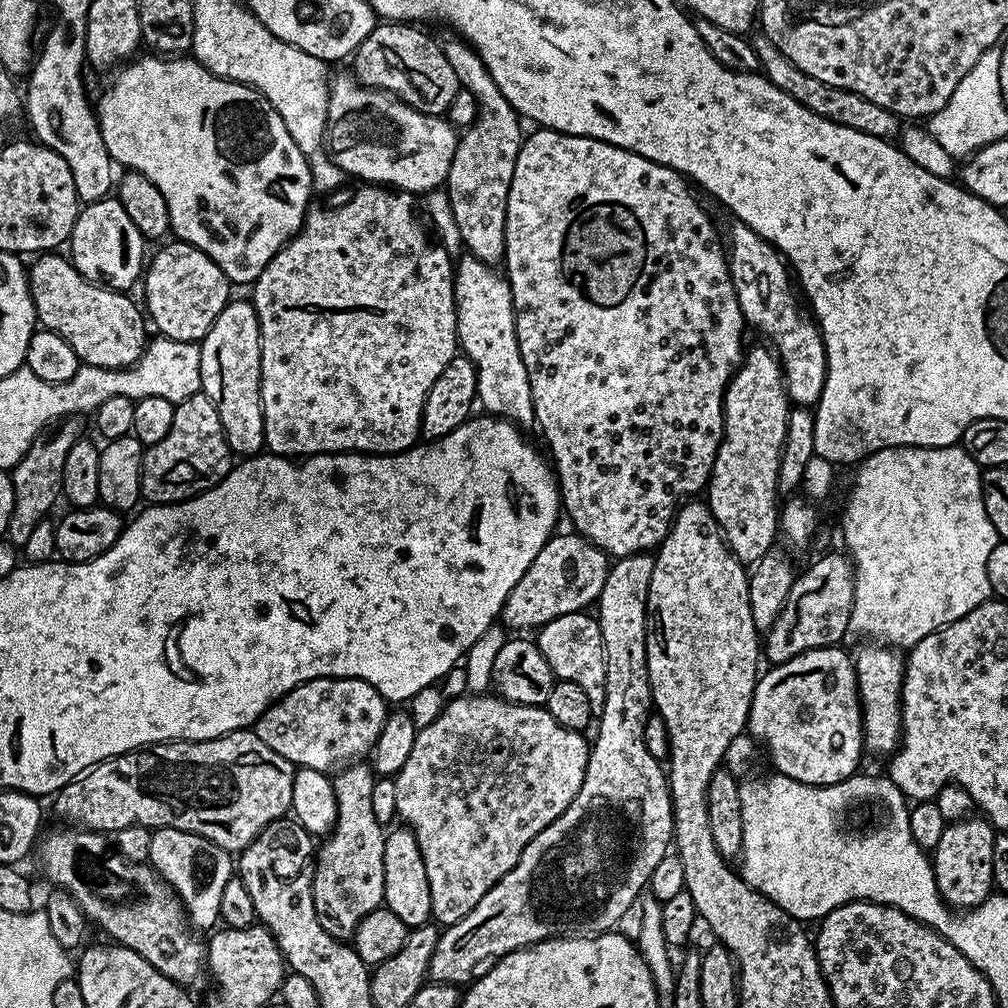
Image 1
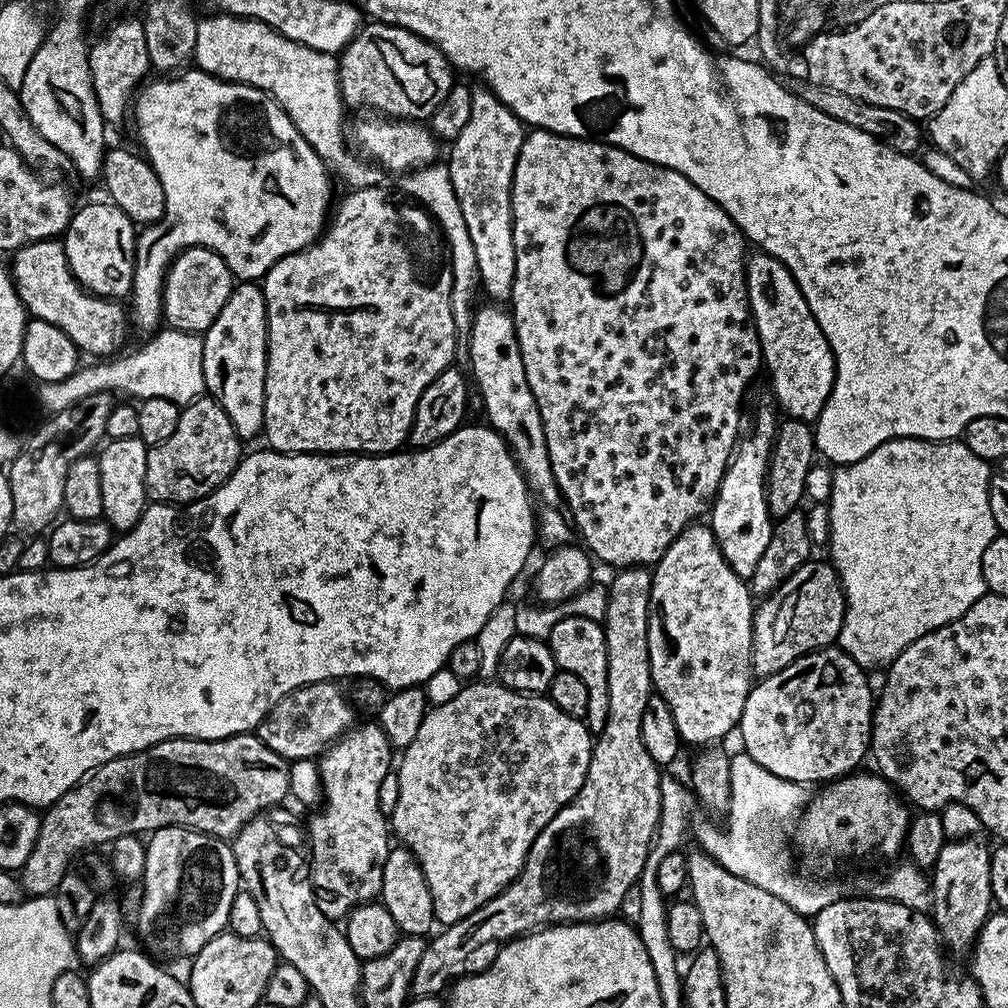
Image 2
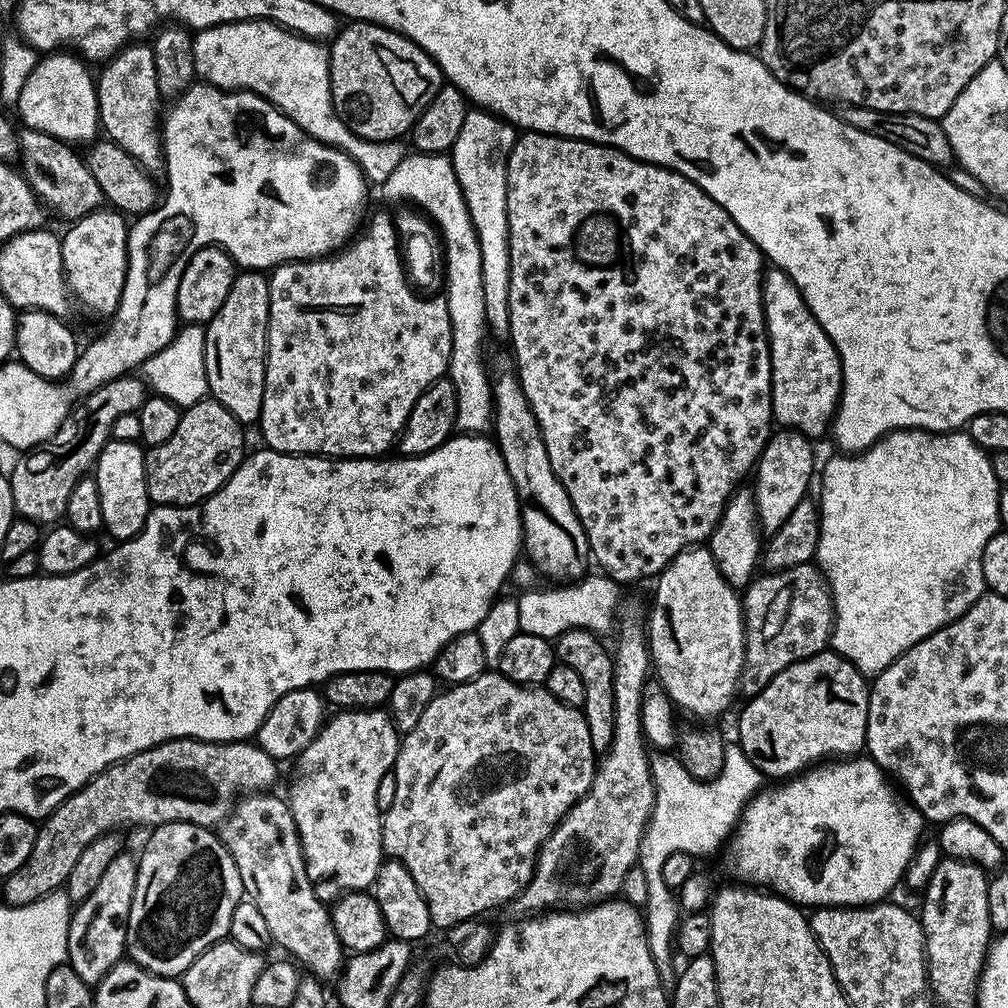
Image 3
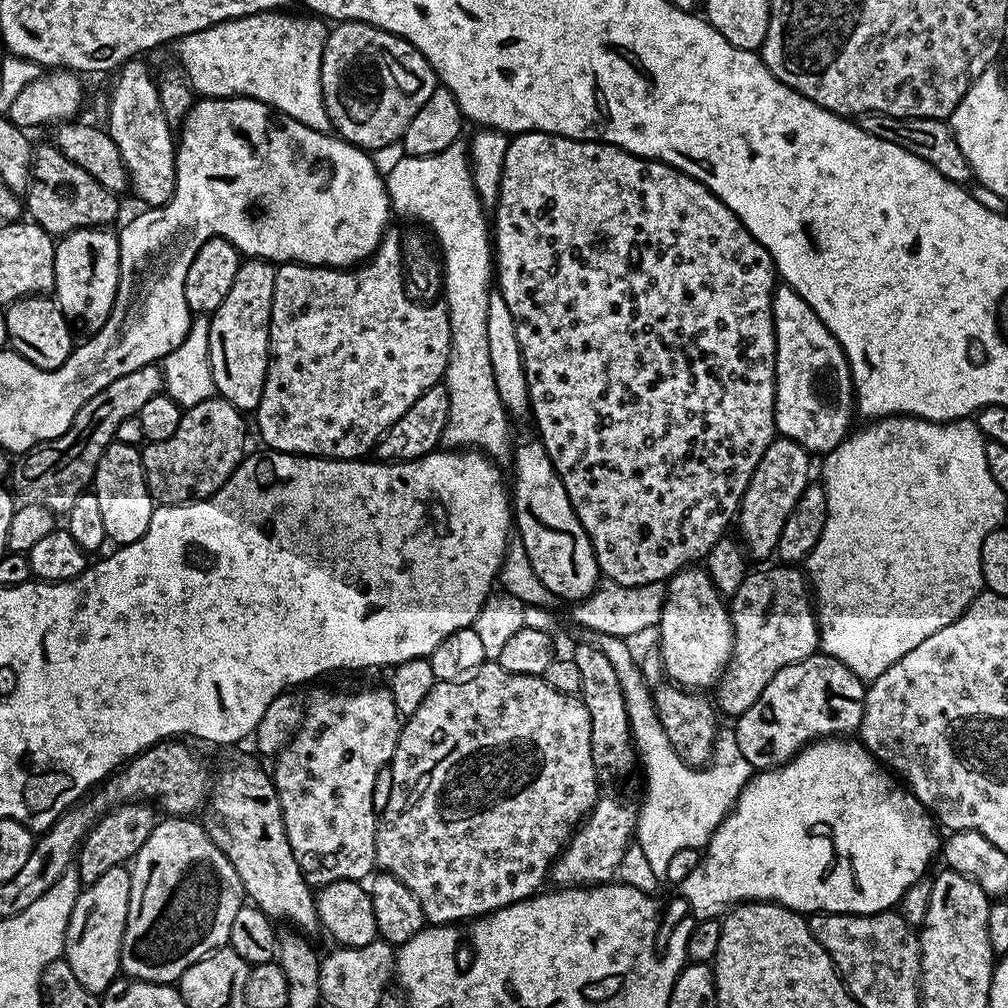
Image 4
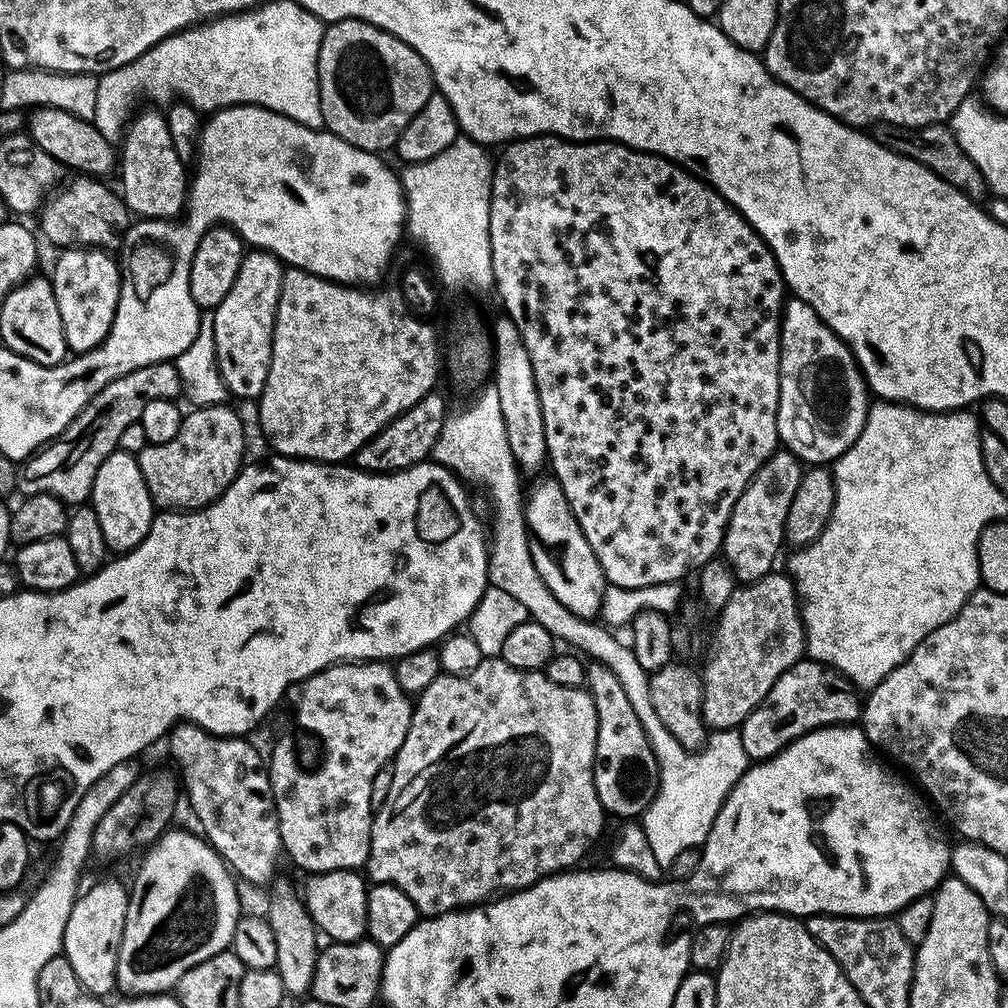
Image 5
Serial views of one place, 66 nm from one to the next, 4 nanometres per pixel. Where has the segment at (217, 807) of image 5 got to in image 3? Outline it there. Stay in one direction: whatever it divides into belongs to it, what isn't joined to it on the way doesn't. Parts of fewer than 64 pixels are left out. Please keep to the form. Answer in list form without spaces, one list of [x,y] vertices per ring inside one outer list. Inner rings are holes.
[[[265,790],[237,799],[232,813],[219,825],[218,835],[230,858],[234,858],[234,866],[238,866],[247,899],[253,900],[262,918],[266,918],[273,945],[285,948],[305,973],[321,982],[332,982],[340,975],[346,949],[332,925],[329,905],[316,897],[304,869],[304,855],[288,801],[283,795],[272,794]]]

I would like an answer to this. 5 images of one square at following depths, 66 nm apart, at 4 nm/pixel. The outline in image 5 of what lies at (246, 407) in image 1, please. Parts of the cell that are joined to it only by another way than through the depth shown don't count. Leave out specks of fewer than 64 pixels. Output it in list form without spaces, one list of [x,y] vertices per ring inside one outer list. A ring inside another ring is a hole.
[[[245,251],[242,266],[238,266],[238,278],[234,278],[234,286],[230,286],[230,294],[226,294],[211,313],[218,370],[233,397],[255,401],[264,393],[266,378],[270,374],[274,322],[285,271],[285,265],[272,253]]]

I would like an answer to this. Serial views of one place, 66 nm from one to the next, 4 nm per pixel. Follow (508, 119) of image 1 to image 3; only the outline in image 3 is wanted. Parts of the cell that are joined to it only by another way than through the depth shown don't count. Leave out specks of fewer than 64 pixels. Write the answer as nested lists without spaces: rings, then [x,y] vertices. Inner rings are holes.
[[[475,106],[469,107],[466,114],[466,122],[462,122],[462,131],[458,133],[458,142],[454,142],[450,159],[454,166],[454,174],[458,178],[458,186],[462,190],[462,198],[466,202],[466,210],[470,210],[470,222],[474,222],[474,234],[478,234],[478,250],[482,250],[482,294],[486,301],[486,322],[488,323],[488,331],[492,336],[508,336],[510,330],[510,246],[508,245],[508,215],[506,214],[506,190],[508,189],[508,159],[516,145],[518,129],[515,124],[509,124],[507,120],[503,120],[500,116],[496,116],[492,112],[485,112],[482,108]]]

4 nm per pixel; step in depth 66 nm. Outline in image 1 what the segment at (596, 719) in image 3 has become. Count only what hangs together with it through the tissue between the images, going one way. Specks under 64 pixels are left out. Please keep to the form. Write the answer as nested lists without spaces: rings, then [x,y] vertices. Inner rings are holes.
[[[587,611],[574,614],[562,614],[554,622],[546,622],[535,633],[534,639],[538,650],[550,662],[552,674],[557,680],[578,682],[590,698],[593,713],[598,714],[606,698],[606,650],[602,642],[602,630],[599,619]]]

